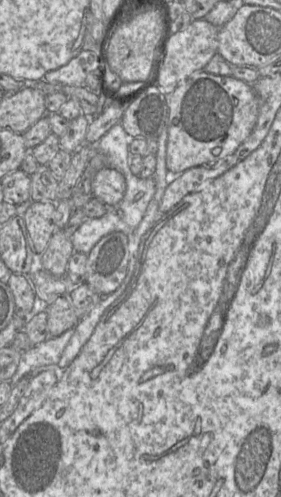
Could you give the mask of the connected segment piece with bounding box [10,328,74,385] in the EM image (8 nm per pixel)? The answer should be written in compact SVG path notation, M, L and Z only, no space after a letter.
M71 328L59 336L49 337L30 350L22 352L17 371L10 380L13 385L23 377L31 377L40 367L58 364L73 332L74 328Z

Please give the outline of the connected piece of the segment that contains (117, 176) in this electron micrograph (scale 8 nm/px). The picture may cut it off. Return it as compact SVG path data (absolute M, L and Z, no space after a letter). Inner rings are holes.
M110 167L99 170L92 182L93 196L105 205L119 203L124 196L125 190L126 182L124 176Z

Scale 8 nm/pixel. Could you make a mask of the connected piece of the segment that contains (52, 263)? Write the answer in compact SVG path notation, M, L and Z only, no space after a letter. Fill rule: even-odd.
M57 229L41 254L43 269L56 277L65 276L68 260L74 252L71 238L63 229Z

